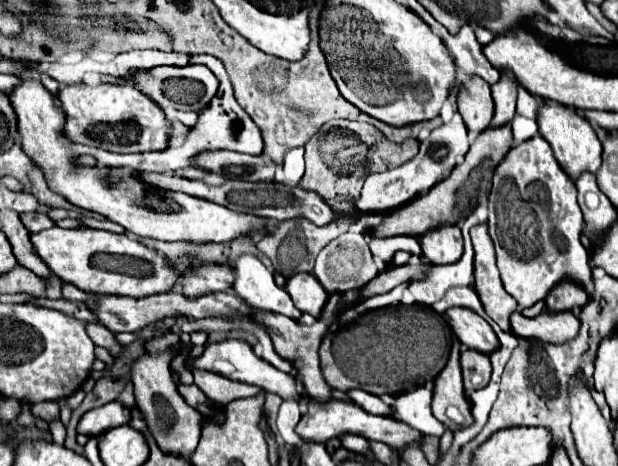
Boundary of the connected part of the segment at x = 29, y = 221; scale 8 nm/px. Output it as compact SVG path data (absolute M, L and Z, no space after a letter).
M22 213L20 219L22 219L22 225L30 233L38 233L38 231L44 231L44 229L54 227L54 221L50 221L48 215L44 215L44 213Z

